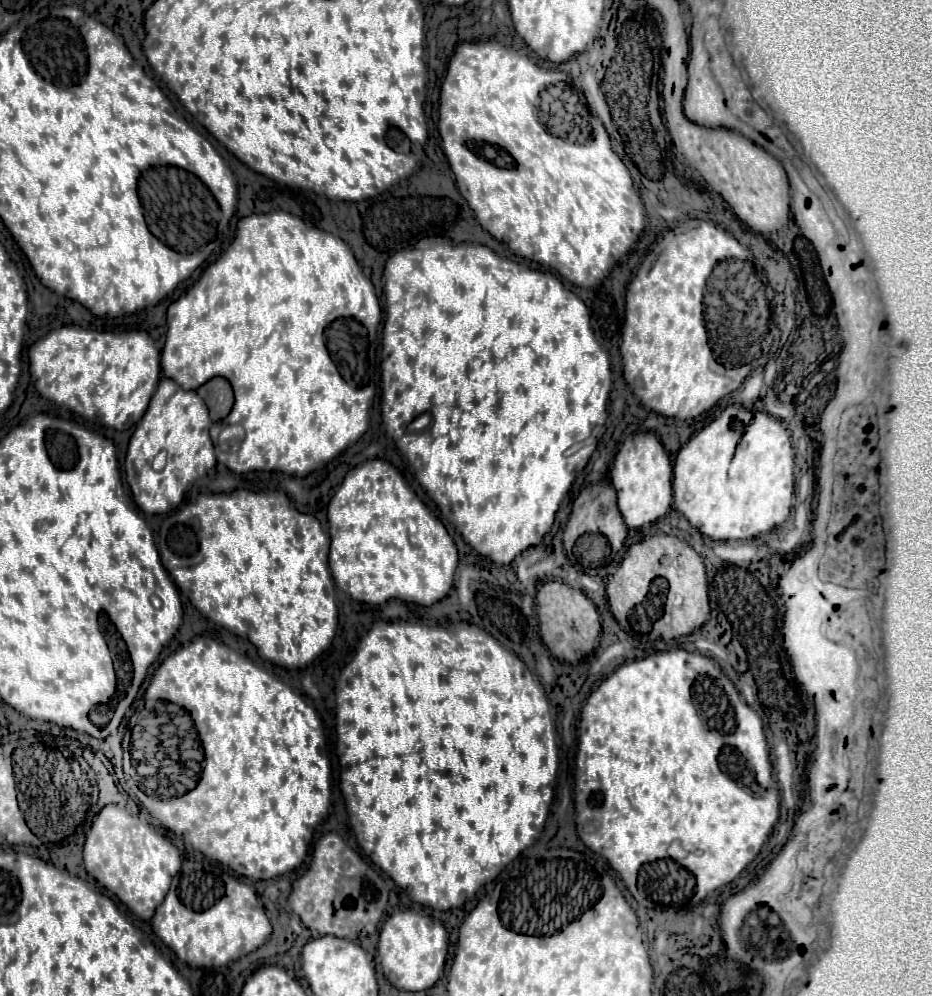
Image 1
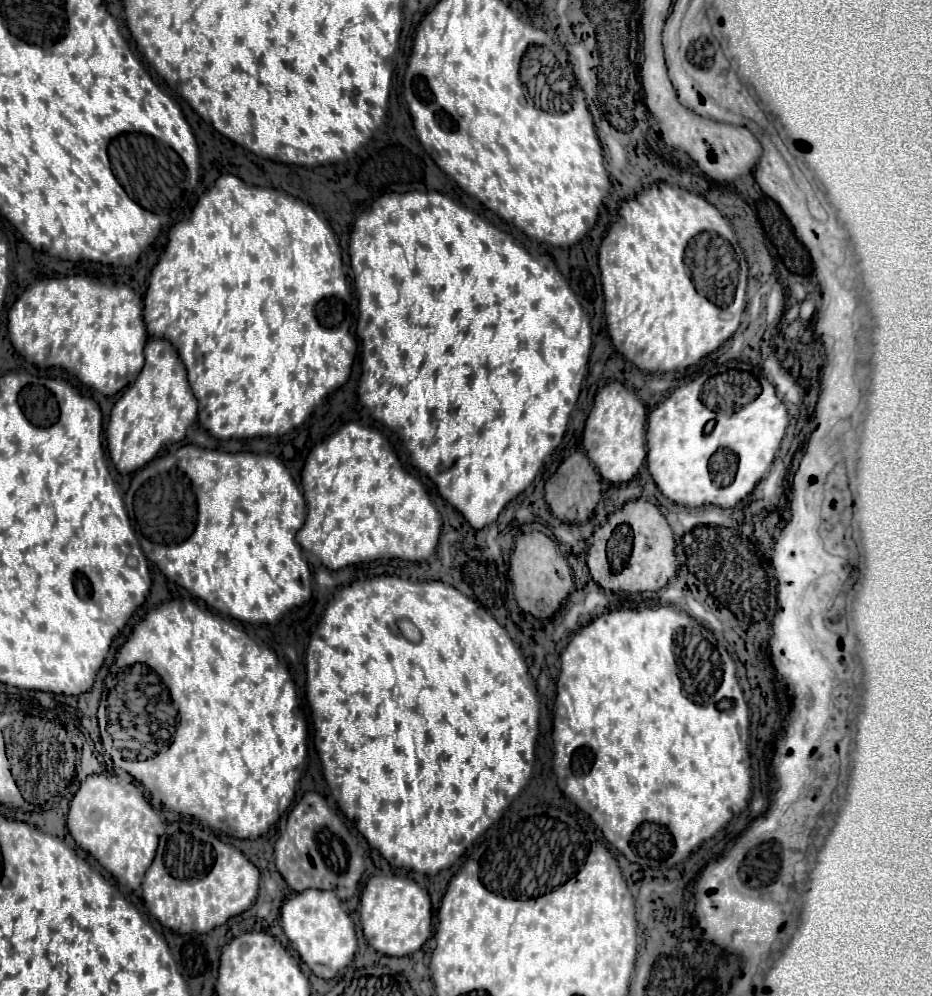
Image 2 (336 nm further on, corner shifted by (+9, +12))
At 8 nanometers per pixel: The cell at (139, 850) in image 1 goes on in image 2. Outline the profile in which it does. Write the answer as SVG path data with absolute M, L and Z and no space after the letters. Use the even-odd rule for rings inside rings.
M92 775L80 783L70 803L66 825L78 847L88 851L120 885L136 891L154 859L158 839L166 829L166 821L160 819L164 817L148 805L136 785L114 781L106 775Z

